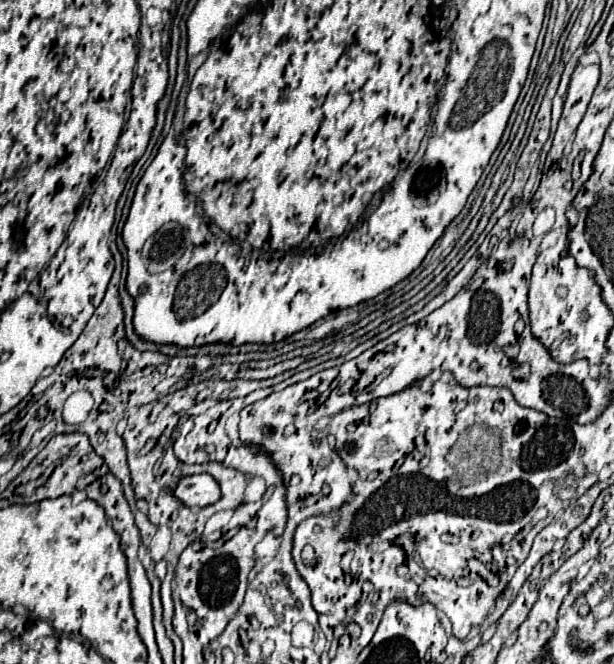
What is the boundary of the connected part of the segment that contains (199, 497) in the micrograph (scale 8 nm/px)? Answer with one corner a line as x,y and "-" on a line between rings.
194,474
182,478
174,494
186,506
210,506
220,500
220,484
210,474

